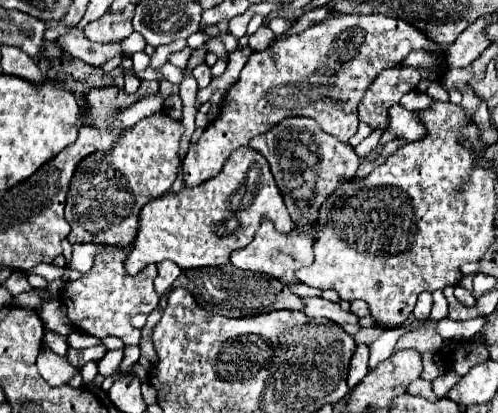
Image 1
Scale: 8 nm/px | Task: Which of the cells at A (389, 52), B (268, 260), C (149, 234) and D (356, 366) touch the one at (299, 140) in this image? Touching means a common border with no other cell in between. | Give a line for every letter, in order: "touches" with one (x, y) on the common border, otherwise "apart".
A: touches (301, 116)
B: touches (305, 226)
C: touches (274, 182)
D: apart

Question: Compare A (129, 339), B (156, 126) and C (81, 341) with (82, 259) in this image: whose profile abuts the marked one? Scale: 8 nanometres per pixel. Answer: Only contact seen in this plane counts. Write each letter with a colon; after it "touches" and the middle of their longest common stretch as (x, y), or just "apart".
A: touches (93, 261)
B: touches (88, 243)
C: apart

